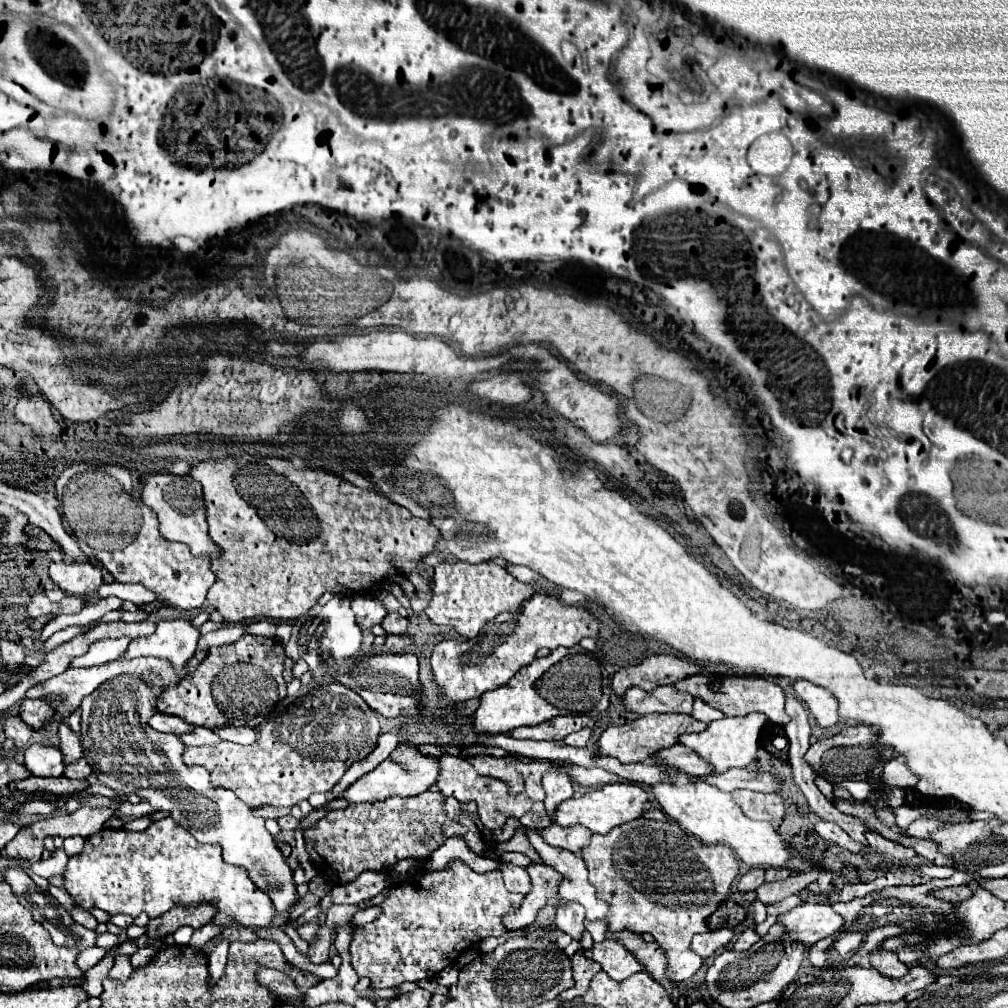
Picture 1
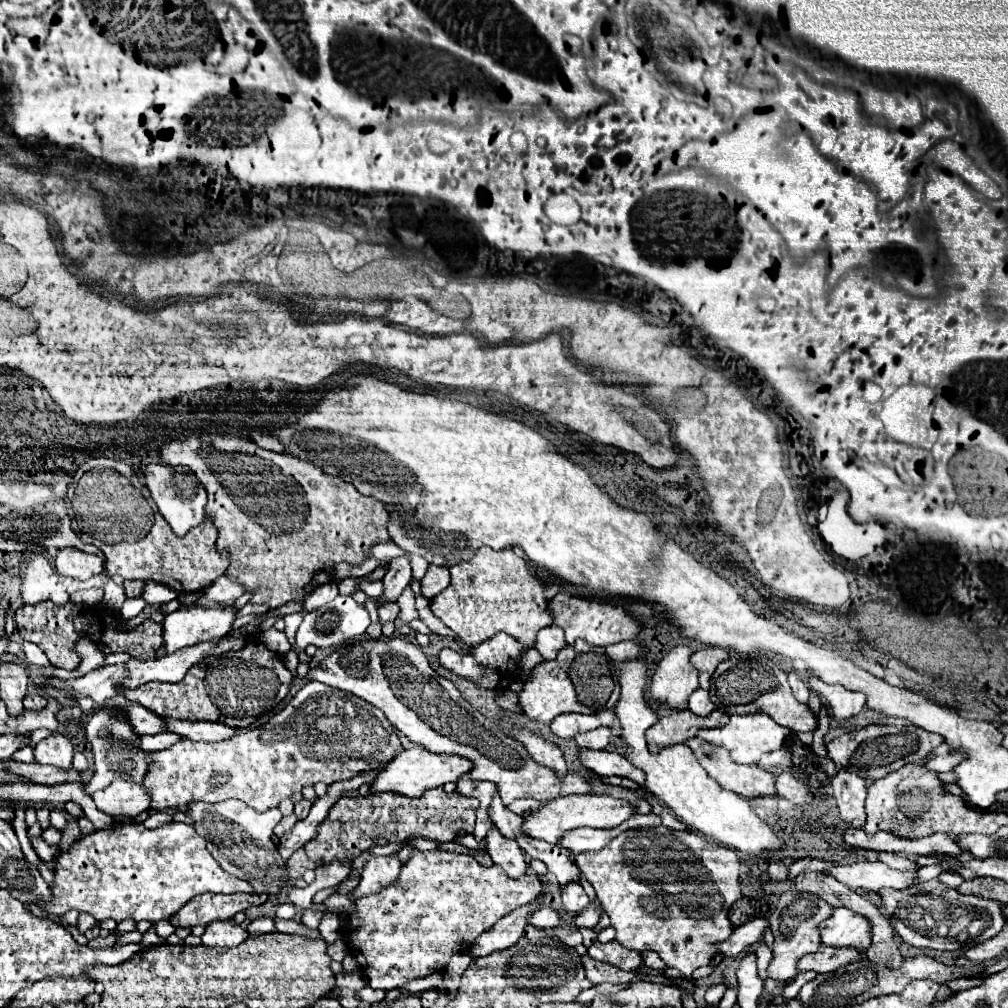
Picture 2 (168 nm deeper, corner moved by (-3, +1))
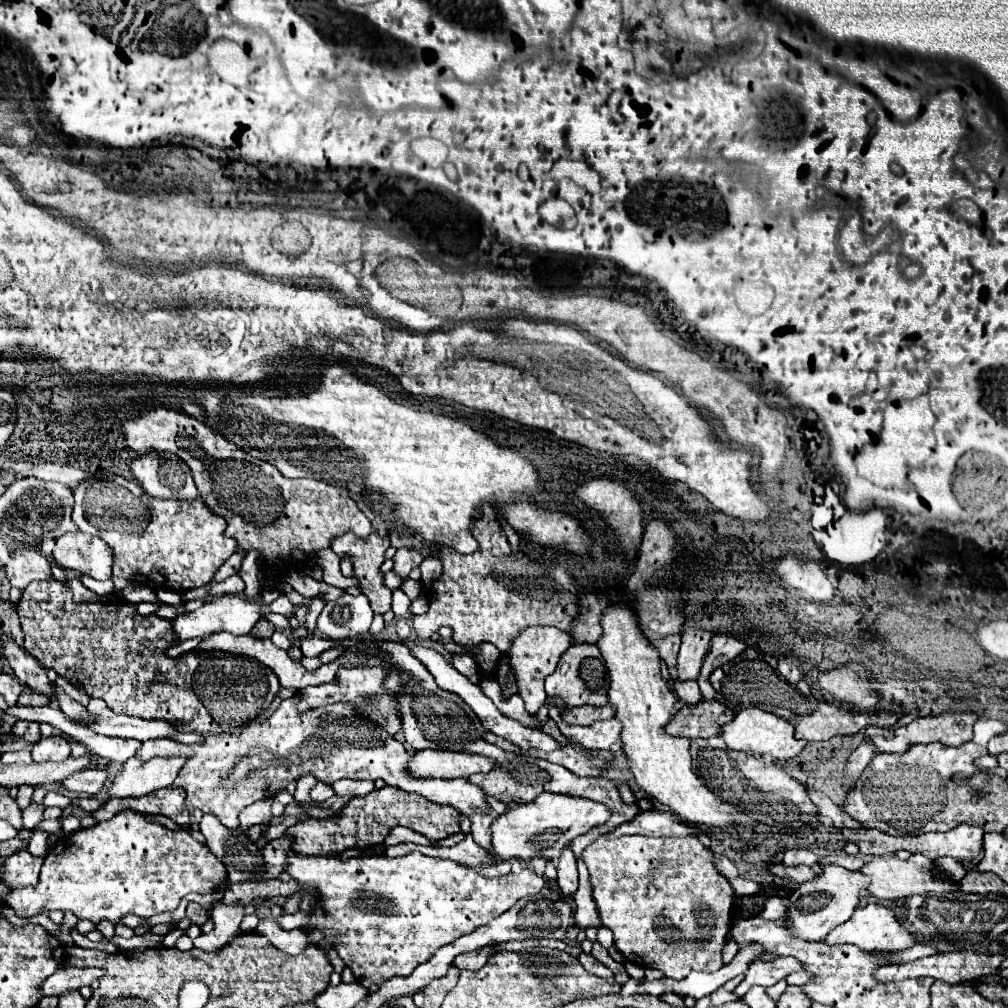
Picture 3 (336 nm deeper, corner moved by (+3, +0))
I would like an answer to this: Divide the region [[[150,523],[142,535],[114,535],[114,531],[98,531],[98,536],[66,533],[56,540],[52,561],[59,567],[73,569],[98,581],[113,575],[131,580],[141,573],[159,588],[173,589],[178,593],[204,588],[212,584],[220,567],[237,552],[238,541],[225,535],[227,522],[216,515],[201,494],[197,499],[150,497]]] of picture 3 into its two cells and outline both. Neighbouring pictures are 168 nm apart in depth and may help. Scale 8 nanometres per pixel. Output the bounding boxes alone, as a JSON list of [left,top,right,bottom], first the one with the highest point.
[[98,494,238,593],[52,533,113,581]]

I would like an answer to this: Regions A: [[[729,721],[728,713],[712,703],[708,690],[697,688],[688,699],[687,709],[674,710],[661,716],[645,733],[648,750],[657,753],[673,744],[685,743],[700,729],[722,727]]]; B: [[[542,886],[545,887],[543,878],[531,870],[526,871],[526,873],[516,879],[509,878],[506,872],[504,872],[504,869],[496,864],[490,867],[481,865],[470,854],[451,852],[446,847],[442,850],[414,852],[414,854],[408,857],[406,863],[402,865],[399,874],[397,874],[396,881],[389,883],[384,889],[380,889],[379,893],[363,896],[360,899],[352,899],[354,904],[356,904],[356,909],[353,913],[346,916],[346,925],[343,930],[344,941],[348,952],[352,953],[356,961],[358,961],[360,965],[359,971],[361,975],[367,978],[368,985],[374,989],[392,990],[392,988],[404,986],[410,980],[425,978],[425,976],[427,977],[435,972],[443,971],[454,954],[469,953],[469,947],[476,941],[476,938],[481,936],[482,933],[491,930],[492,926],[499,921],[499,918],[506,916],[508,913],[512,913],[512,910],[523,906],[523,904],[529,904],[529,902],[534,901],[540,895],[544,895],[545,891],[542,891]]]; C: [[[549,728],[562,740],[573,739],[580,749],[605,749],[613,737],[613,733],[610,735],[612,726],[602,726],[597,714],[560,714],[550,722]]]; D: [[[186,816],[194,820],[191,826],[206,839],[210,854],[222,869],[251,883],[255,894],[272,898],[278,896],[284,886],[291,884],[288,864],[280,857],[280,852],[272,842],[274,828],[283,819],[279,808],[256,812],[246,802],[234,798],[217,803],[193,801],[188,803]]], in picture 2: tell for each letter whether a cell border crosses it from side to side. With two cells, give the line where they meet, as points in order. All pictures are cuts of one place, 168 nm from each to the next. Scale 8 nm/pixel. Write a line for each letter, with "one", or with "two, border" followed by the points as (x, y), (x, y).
A: two, border (687, 709), (689, 708), (702, 716), (716, 709)
B: one
C: two, border (600, 724), (596, 728), (579, 732), (573, 739)
D: one

